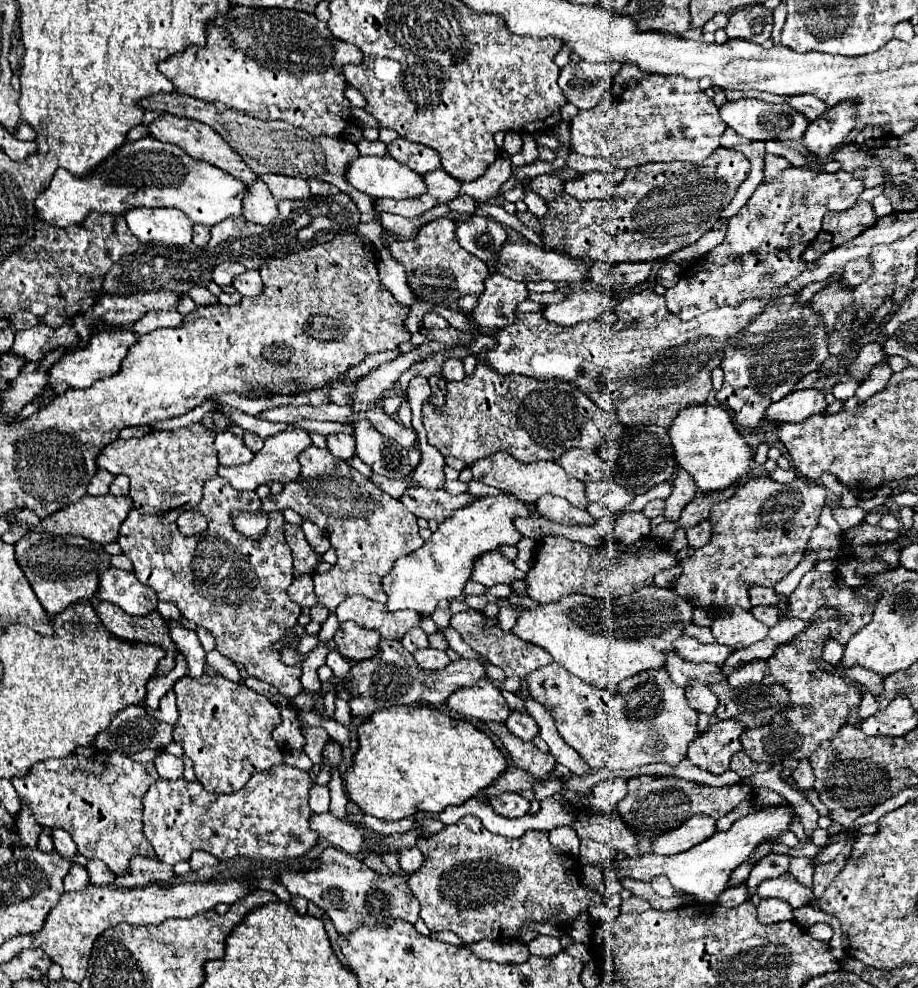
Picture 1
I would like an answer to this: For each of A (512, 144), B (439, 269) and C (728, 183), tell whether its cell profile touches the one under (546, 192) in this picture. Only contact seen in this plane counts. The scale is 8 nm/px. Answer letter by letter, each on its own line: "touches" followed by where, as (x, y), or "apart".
A: apart
B: apart
C: touches (554, 199)

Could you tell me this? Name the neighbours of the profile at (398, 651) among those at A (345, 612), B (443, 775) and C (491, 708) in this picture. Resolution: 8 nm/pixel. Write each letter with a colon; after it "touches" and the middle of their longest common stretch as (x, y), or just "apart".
A: touches (391, 639)
B: touches (403, 705)
C: touches (464, 687)

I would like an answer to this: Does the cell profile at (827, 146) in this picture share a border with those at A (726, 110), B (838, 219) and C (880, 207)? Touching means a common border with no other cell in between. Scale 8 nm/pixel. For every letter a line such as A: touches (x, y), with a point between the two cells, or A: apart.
A: touches (805, 132)
B: apart
C: apart

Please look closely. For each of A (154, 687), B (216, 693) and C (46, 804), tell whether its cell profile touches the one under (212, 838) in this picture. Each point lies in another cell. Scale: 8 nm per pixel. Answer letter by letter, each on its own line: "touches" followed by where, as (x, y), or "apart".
A: apart
B: touches (238, 789)
C: touches (143, 821)

